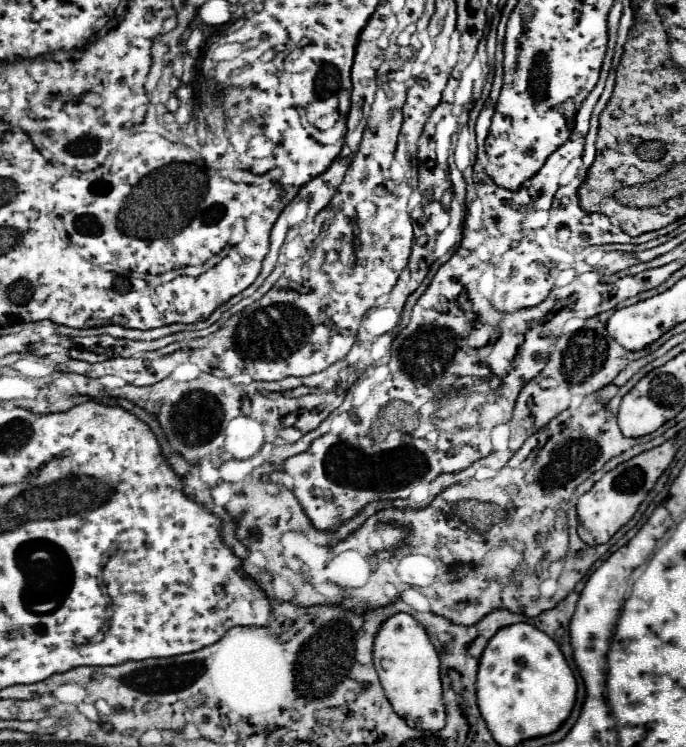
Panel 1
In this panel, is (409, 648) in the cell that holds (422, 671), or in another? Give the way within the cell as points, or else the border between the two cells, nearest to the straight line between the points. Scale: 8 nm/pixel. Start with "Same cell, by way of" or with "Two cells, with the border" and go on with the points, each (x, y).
Same cell, by way of (421, 658)

